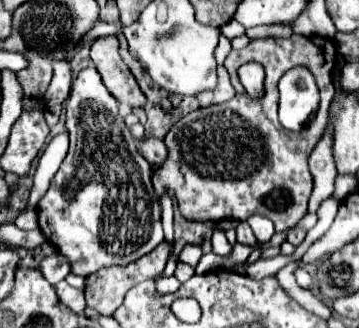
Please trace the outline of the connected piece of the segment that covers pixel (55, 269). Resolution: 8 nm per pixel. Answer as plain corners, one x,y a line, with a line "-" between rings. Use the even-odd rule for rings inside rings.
50,255
44,257
40,271
52,285
56,285
70,273
70,261
66,261
62,255

